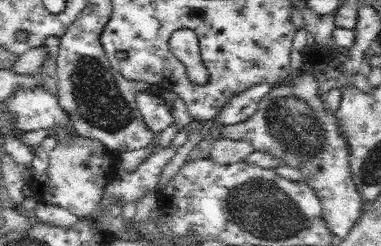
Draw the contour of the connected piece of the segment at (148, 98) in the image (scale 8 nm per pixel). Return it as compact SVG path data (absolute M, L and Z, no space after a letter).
M136 91L135 101L143 114L146 124L154 133L162 132L173 125L173 116L160 94L149 91Z

